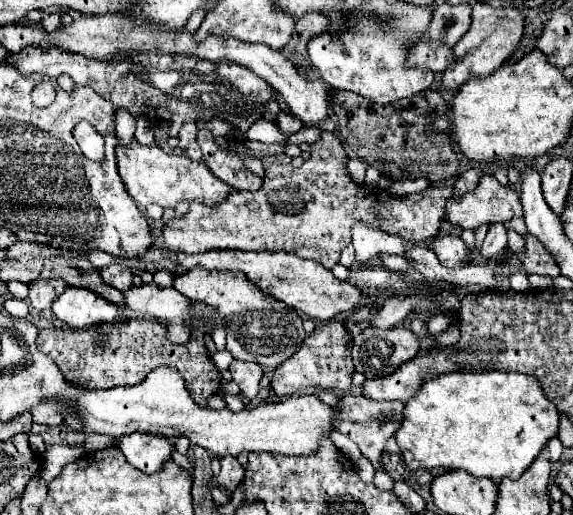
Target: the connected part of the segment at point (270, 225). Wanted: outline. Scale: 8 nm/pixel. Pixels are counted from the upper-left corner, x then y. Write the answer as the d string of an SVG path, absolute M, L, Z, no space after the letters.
M324 131L320 141L312 145L312 155L300 167L272 163L266 167L264 185L258 191L232 191L218 205L202 205L198 201L192 203L186 215L170 219L162 227L164 247L174 253L202 253L210 249L242 249L242 251L286 251L294 253L302 259L312 259L322 263L326 269L332 269L340 261L340 251L350 243L352 223L362 219L370 223L374 229L388 231L392 235L400 235L410 243L420 243L436 235L436 229L444 215L454 225L462 225L462 229L476 229L484 223L506 223L514 217L522 217L522 203L518 193L510 185L502 185L494 175L484 175L474 193L468 193L466 199L456 201L452 197L452 187L428 187L420 193L412 193L408 197L394 197L382 187L356 185L344 171L342 163L348 161L346 151L340 139L334 133Z

